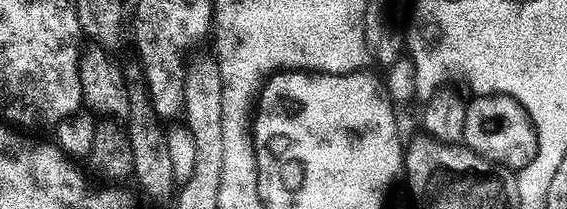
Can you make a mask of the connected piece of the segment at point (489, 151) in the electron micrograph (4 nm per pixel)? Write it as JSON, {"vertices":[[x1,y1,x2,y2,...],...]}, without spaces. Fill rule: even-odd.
{"vertices":[[476,96,467,101,463,143,472,151,509,170,519,170,532,161,536,152,536,131,517,100,509,96]]}

